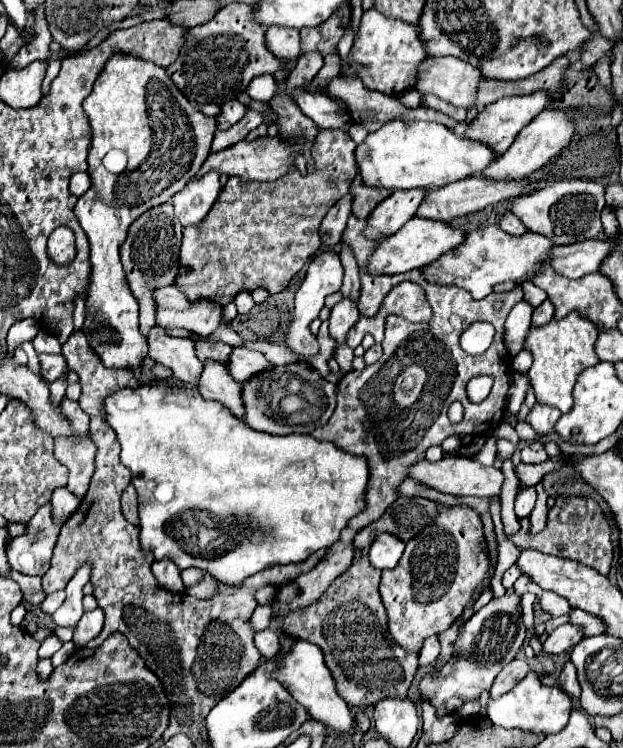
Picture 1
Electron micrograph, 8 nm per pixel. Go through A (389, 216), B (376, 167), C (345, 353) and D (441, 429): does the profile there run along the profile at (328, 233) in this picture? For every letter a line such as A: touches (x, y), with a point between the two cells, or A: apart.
A: apart
B: apart
C: apart
D: touches (345, 226)

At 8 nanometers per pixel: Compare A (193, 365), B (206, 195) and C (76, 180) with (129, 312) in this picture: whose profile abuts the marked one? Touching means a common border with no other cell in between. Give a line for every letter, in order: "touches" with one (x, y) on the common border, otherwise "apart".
A: touches (148, 346)
B: touches (182, 188)
C: touches (90, 183)

